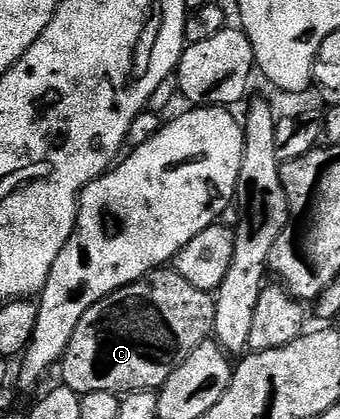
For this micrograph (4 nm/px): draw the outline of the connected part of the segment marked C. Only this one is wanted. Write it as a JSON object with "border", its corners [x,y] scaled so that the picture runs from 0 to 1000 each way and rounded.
{"border":[[[509,637],[456,640],[244,749],[176,862],[179,914],[232,945],[282,931],[350,940],[462,931],[565,835],[626,804],[632,759],[621,699],[565,683]]]}

